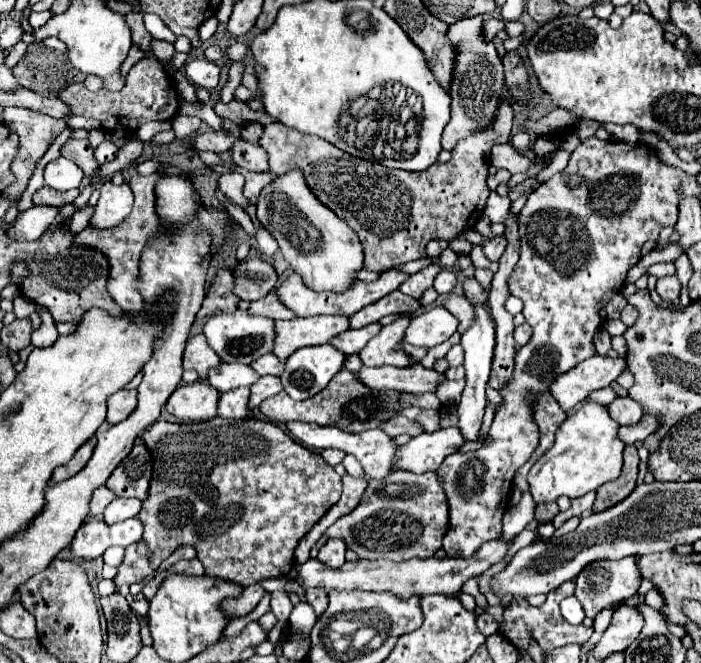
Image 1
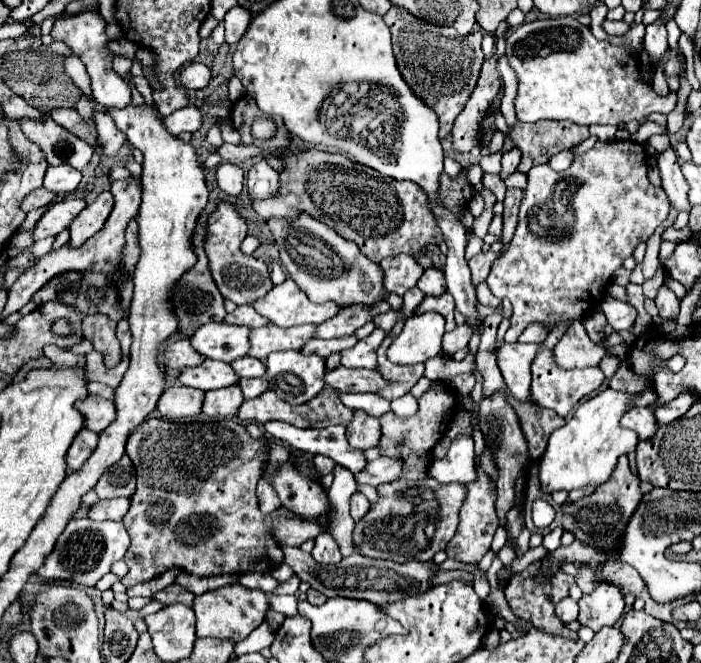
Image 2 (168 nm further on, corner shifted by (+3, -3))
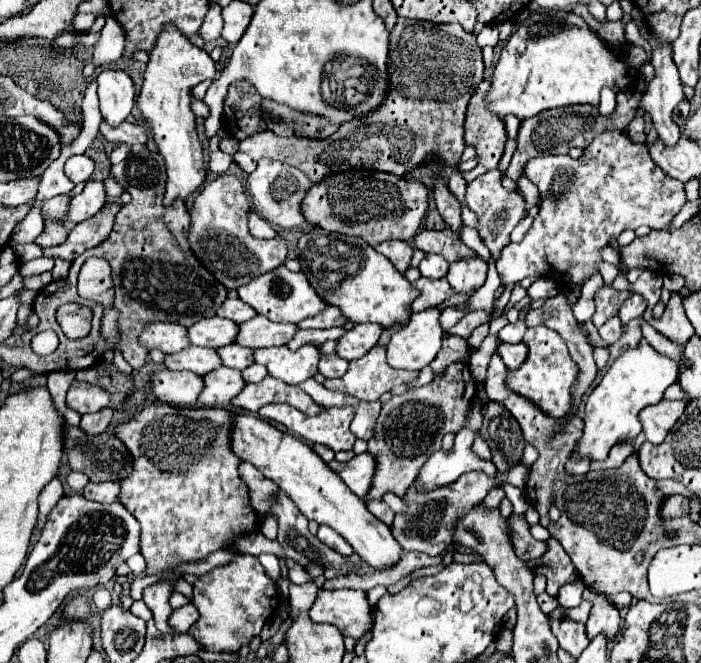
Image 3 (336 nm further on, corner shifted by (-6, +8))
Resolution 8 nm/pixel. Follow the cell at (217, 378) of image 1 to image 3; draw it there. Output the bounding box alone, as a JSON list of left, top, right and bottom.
[164,346,222,376]

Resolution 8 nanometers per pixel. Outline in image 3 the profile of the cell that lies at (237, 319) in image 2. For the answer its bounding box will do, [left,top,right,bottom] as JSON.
[216,298,256,322]

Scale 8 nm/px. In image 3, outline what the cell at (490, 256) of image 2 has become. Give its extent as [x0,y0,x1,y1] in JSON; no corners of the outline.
[446,256,488,296]

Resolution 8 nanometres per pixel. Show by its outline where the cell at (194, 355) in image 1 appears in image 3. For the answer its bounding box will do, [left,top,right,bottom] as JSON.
[138,322,190,354]

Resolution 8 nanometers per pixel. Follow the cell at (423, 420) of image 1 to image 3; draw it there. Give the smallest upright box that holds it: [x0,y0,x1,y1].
[364,358,476,500]

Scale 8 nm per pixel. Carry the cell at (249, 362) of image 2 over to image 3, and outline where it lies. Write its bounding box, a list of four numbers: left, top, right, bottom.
[216,344,254,370]

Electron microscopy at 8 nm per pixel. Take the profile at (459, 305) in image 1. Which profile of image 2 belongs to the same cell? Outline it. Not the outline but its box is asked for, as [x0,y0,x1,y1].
[417,293,457,331]

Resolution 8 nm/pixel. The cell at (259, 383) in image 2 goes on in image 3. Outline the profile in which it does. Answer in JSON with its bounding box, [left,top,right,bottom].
[242,364,268,382]

